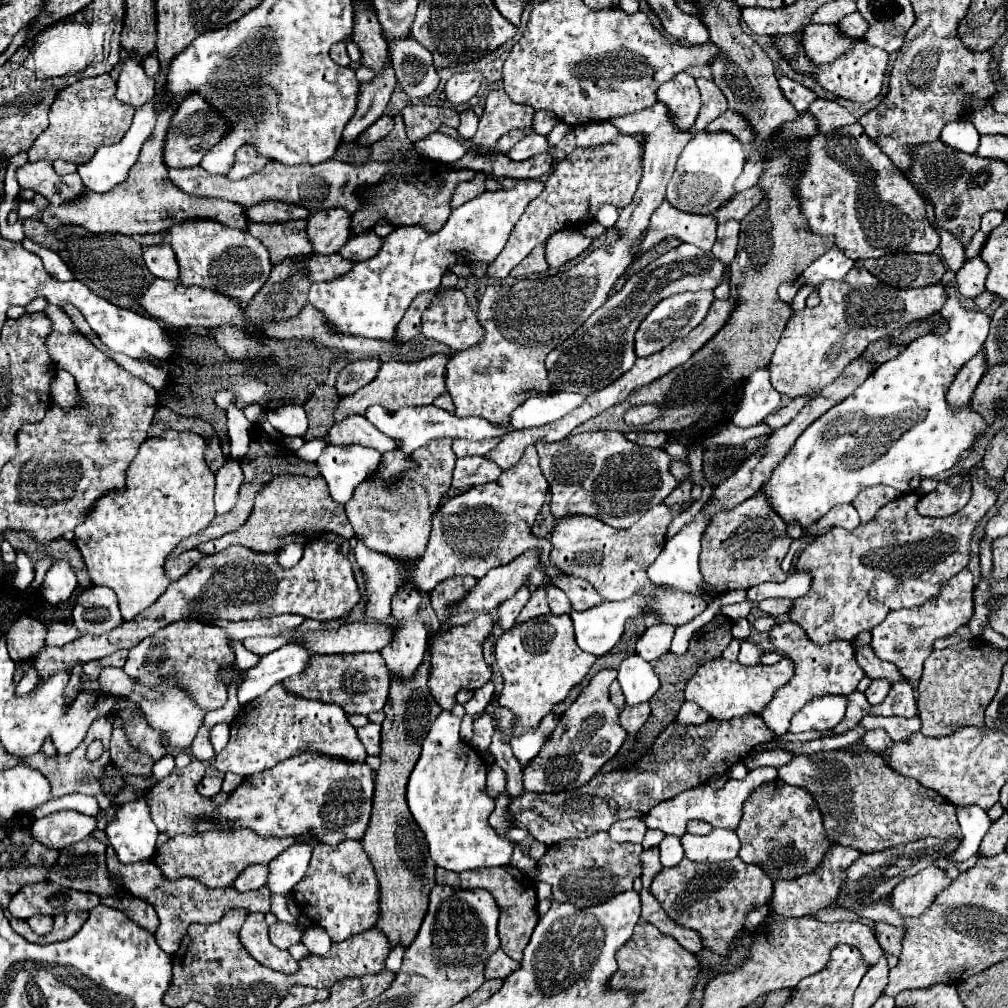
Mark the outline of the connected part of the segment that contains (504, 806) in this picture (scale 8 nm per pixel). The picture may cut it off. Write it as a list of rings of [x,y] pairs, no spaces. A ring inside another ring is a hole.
[[[501,792],[501,796],[495,798],[495,810],[489,816],[491,828],[501,838],[507,838],[507,832],[513,828],[513,816],[509,816],[509,800],[511,796],[507,792]]]

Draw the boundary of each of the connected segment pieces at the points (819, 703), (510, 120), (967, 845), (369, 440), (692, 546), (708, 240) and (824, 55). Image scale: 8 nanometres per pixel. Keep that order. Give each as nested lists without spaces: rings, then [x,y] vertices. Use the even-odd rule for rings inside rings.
[[[827,694],[811,700],[791,718],[789,732],[811,732],[811,730],[831,730],[845,716],[847,700],[841,694]]]
[[[491,90],[487,94],[485,112],[483,118],[479,120],[479,130],[473,142],[483,148],[489,148],[503,134],[517,128],[527,128],[531,122],[533,122],[533,108],[515,104],[503,90]]]
[[[957,806],[957,818],[959,818],[961,832],[965,838],[963,838],[961,846],[957,846],[949,854],[949,858],[953,862],[963,862],[979,852],[979,844],[991,826],[991,820],[989,820],[987,812],[977,806]]]
[[[353,416],[349,420],[333,424],[329,430],[329,440],[335,444],[361,444],[379,450],[381,454],[397,450],[397,442],[371,426],[363,416]]]
[[[697,514],[695,520],[691,524],[687,524],[675,538],[671,538],[663,552],[659,554],[659,558],[649,566],[647,570],[647,576],[653,584],[657,586],[663,586],[665,590],[683,590],[683,592],[689,592],[689,594],[695,594],[707,602],[711,602],[717,598],[716,594],[709,593],[703,578],[701,578],[701,572],[699,572],[699,554],[701,554],[701,534],[705,532],[705,520],[703,520],[703,514]]]
[[[667,200],[661,202],[661,208],[653,212],[649,228],[643,232],[643,240],[639,244],[639,252],[635,258],[643,256],[657,242],[669,236],[677,236],[681,242],[689,242],[699,246],[701,250],[711,250],[715,244],[717,220],[713,216],[693,216],[689,212],[677,212]]]
[[[809,24],[809,28],[801,30],[801,44],[809,60],[821,66],[837,60],[841,52],[849,52],[849,48],[853,48],[853,38],[839,34],[837,24]]]

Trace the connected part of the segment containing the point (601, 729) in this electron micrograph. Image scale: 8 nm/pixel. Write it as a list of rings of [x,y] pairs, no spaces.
[[[601,670],[561,716],[557,730],[543,744],[537,758],[523,770],[523,786],[529,792],[563,792],[581,788],[621,748],[627,732],[619,724],[619,710],[609,700],[609,686],[617,670]]]

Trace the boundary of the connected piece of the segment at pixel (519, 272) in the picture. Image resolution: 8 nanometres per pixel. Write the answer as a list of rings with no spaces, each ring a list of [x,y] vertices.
[[[539,244],[529,252],[529,256],[521,264],[517,264],[511,270],[511,276],[523,278],[523,276],[529,276],[529,274],[543,274],[547,270],[549,270],[549,264],[545,260],[545,244]]]

